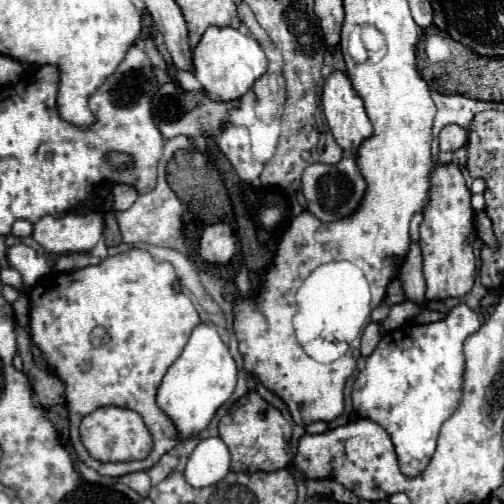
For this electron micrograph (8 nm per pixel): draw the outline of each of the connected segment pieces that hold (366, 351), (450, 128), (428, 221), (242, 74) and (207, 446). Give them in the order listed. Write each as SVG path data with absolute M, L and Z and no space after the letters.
M369 323L361 337L361 357L369 357L379 339L381 339L381 327L377 323Z
M447 125L439 133L441 151L457 151L457 149L465 147L467 141L469 141L469 131L463 127L457 127L457 125Z
M455 163L435 165L429 175L429 203L423 211L423 221L419 227L421 239L419 247L423 253L423 275L427 281L427 301L463 297L471 291L477 277L477 259L473 253L475 233L475 213L471 207L471 191L461 169Z
M241 21L238 29L233 27L209 27L199 45L193 49L195 77L203 85L205 93L213 101L237 101L253 83L267 71L267 55L257 39Z
M219 437L203 439L185 467L185 479L201 489L219 483L231 471L231 455Z

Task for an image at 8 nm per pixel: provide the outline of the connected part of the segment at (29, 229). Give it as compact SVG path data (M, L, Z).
M19 219L13 223L13 231L11 231L15 237L29 237L33 233L33 223L25 221L25 219Z

